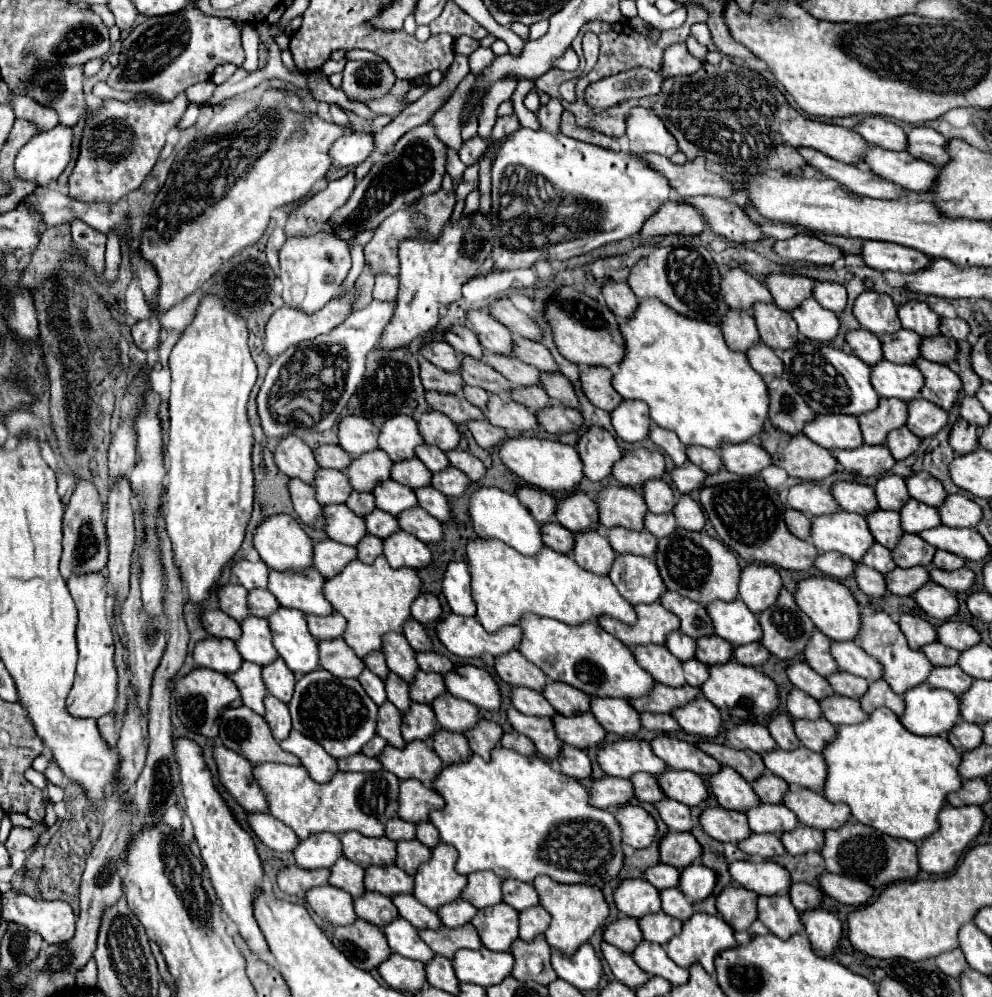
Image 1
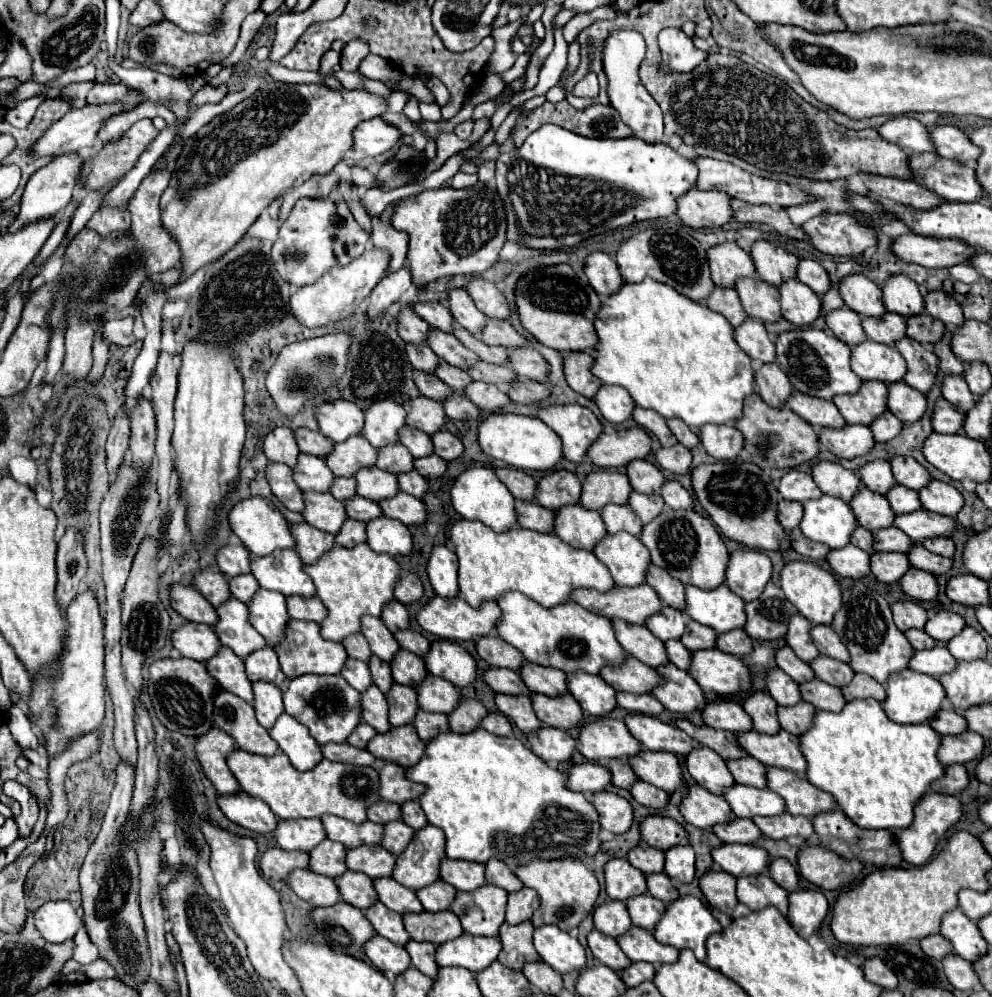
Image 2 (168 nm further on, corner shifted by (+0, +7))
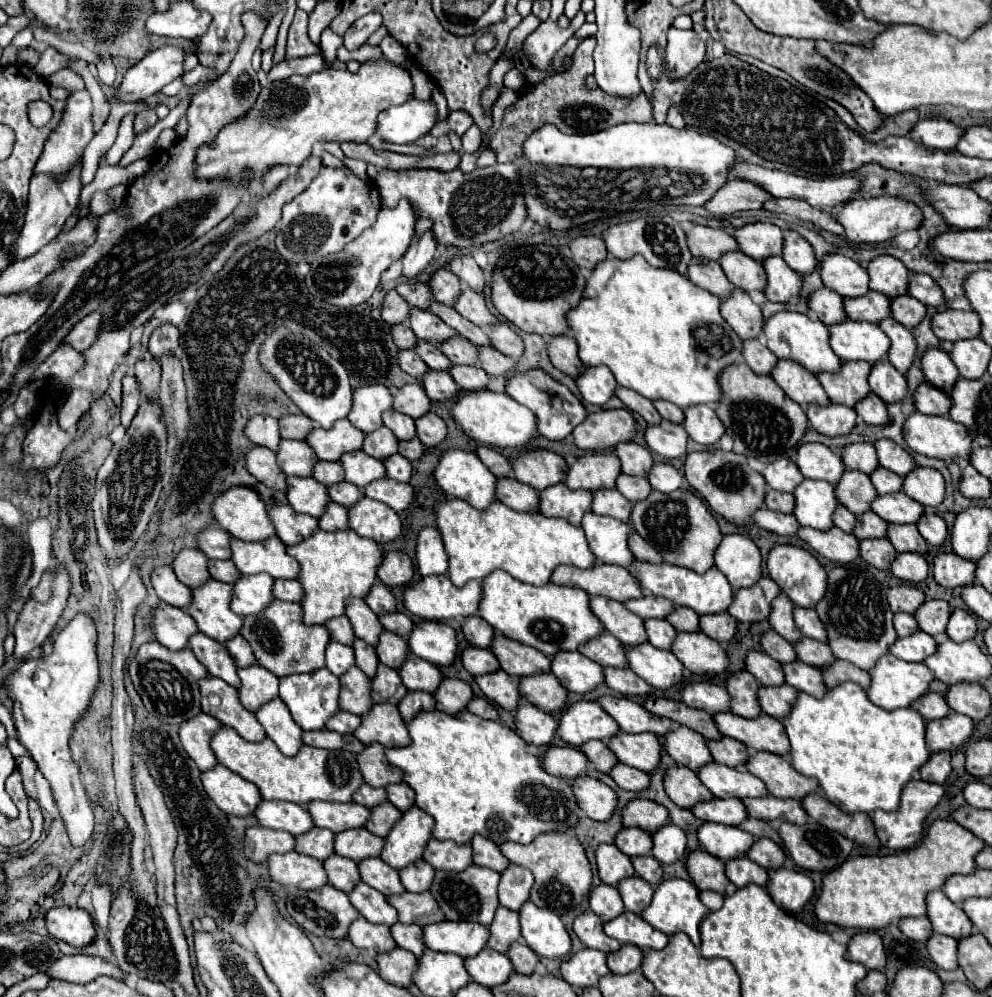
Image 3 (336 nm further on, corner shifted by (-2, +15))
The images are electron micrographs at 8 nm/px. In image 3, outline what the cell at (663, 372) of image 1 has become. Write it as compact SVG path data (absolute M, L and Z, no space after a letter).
M642 255L624 259L624 261L614 259L614 257L606 257L604 261L600 261L588 273L588 277L586 277L586 289L582 293L582 299L580 299L580 303L574 309L570 309L566 313L566 321L568 321L570 331L574 333L574 339L578 343L578 357L582 359L584 365L606 365L612 371L612 375L618 381L618 385L628 387L628 389L640 393L642 397L646 397L650 401L666 399L666 401L678 405L680 409L684 409L686 405L700 405L700 403L704 403L704 405L716 405L718 397L722 395L720 385L718 385L718 373L720 373L720 369L724 369L730 363L736 363L740 359L740 355L742 355L742 339L734 333L734 329L730 329L730 325L726 325L724 317L720 315L720 299L716 295L712 295L710 291L700 289L686 275L682 275L682 273L678 273L674 269L650 267Z

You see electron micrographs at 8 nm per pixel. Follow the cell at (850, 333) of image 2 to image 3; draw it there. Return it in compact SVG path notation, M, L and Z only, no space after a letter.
M826 287L808 295L808 309L814 311L824 325L834 325L846 319L846 311L842 309L842 297Z

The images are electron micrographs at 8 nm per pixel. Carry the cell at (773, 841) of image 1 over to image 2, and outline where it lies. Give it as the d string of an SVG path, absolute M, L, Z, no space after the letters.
M736 819L728 825L714 825L712 831L724 843L740 843L740 845L752 845L762 837L760 829L752 819Z

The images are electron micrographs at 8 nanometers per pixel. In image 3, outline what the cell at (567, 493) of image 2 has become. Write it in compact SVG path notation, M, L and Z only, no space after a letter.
M528 449L522 451L516 459L512 459L514 477L536 491L542 491L550 485L562 483L564 473L568 469L566 461L548 449Z

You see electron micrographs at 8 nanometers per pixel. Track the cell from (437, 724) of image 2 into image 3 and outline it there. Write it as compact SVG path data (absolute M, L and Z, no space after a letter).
M408 691L406 697L402 697L398 703L398 711L404 721L412 721L418 711L432 711L434 707L434 697L424 691Z

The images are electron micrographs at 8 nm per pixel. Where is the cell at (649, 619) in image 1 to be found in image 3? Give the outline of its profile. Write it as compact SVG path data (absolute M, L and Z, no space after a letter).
M594 563L590 569L578 569L570 565L558 565L550 577L558 585L574 585L584 589L588 595L604 595L616 601L628 601L642 597L640 585L620 565Z

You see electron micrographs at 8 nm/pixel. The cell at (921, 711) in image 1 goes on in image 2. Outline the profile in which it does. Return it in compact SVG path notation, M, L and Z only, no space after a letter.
M908 669L908 671L894 673L888 679L886 701L882 701L882 707L892 721L906 723L906 725L916 725L916 723L928 723L930 719L934 719L936 713L942 709L944 699L946 699L946 691L944 691L944 687L940 685L938 679Z

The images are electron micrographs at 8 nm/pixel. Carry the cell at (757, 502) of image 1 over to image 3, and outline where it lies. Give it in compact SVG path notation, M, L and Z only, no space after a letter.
M694 451L686 455L684 463L684 475L688 483L706 499L706 503L726 517L728 521L736 525L746 525L750 521L750 513L760 509L764 505L762 497L766 491L766 481L762 481L762 475L754 471L748 465L748 459L744 455L726 453L726 451Z

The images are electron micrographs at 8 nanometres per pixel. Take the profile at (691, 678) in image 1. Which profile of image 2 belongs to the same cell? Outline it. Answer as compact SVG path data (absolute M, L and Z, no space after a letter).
M668 641L668 643L666 643L666 651L668 651L670 661L672 661L676 667L688 671L688 667L690 667L690 663L692 663L692 653L690 653L680 641Z

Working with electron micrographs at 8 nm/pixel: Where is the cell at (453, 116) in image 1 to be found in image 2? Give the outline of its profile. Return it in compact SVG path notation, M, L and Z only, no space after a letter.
M420 101L420 115L424 121L440 121L442 119L438 103L422 103Z

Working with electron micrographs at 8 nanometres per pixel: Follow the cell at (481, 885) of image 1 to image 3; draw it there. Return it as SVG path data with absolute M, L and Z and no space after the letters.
M434 837L426 843L426 851L422 859L430 863L434 869L446 869L446 871L460 871L472 865L470 845L458 845L454 841L440 841Z

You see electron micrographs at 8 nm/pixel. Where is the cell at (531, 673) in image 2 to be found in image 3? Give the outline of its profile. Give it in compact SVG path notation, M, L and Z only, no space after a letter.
M500 633L494 635L490 651L496 655L500 667L516 677L550 671L550 659L544 653Z

